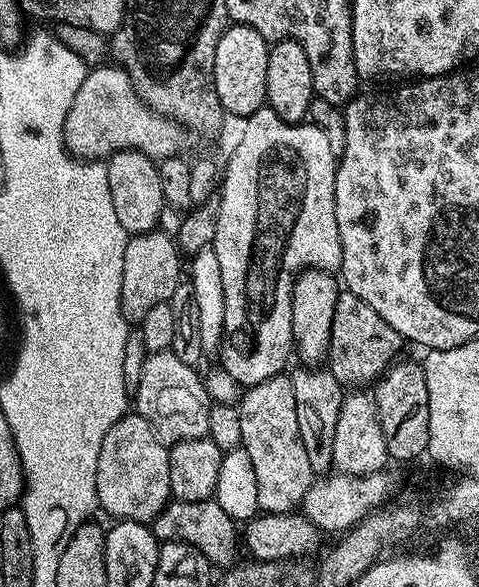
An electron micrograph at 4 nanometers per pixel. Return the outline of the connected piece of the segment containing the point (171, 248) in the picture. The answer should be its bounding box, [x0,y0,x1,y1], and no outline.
[122,231,184,321]

